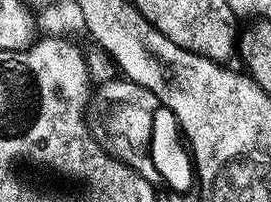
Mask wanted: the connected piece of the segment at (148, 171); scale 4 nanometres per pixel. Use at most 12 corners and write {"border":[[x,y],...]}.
{"border":[[129,80],[91,93],[96,144],[151,184],[152,120],[159,105]]}

